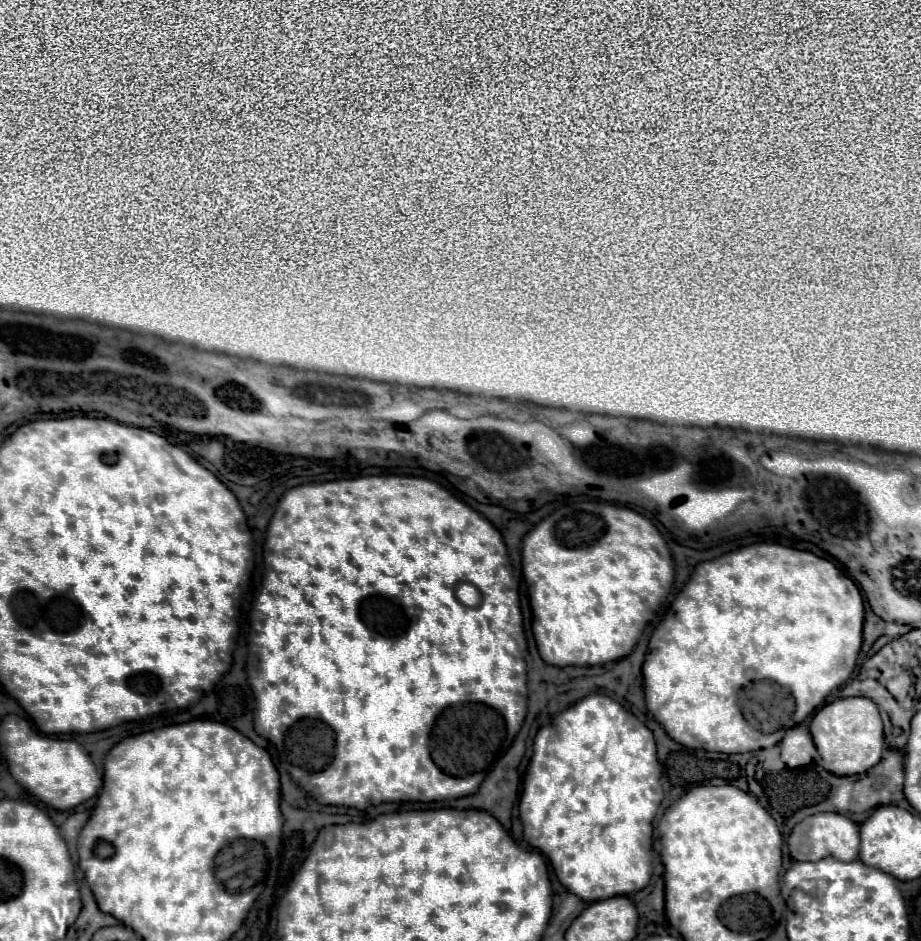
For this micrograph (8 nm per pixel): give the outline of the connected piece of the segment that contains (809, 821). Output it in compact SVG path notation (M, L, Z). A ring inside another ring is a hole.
M816 813L800 821L790 837L788 837L788 847L790 855L796 861L820 861L822 857L834 857L838 861L854 861L858 859L858 849L860 849L860 837L858 837L858 825L850 821L848 817L840 813Z

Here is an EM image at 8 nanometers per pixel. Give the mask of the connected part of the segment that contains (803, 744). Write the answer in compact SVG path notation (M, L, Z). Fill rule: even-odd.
M792 727L780 741L780 751L782 751L782 761L788 767L804 767L814 759L816 747L812 743L810 731L806 727Z

